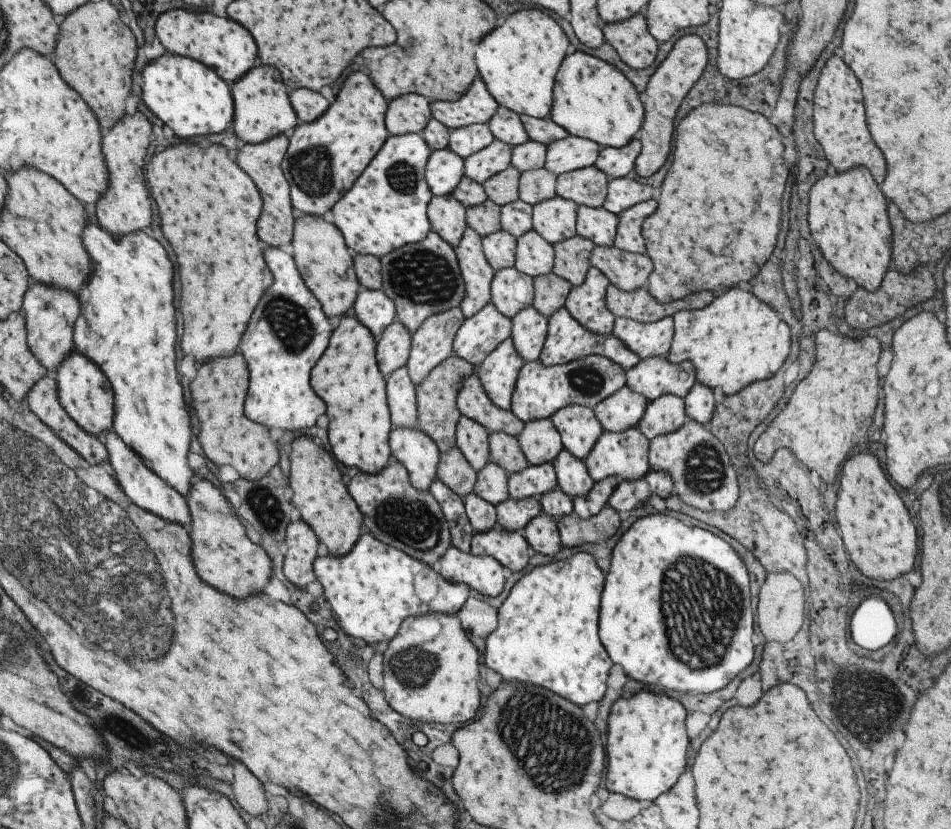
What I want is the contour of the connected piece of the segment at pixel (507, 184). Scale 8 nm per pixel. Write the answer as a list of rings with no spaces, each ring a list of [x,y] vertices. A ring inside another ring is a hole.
[[[510,165],[506,170],[495,174],[483,182],[488,199],[498,206],[514,202],[519,198],[519,178],[521,172]]]

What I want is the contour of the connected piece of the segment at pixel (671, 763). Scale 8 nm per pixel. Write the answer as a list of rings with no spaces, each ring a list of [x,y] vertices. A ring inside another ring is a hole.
[[[646,688],[630,698],[620,697],[616,700],[611,707],[607,725],[609,736],[607,753],[610,758],[610,766],[606,772],[607,789],[611,793],[622,793],[627,797],[649,803],[654,803],[663,792],[670,790],[676,784],[680,774],[689,768],[687,758],[691,740],[685,723],[687,713],[682,703],[675,698]]]

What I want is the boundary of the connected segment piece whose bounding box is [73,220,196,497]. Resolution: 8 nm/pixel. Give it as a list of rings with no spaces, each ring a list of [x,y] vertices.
[[[91,220],[87,222],[86,228],[82,233],[82,240],[87,250],[87,254],[90,254],[92,258],[92,276],[90,280],[86,279],[86,286],[82,288],[80,292],[80,306],[82,306],[82,314],[74,326],[74,344],[75,350],[81,355],[85,355],[87,359],[90,359],[94,364],[97,364],[102,372],[106,375],[106,378],[112,385],[114,393],[114,422],[113,430],[115,433],[129,446],[136,454],[142,457],[145,465],[152,469],[160,478],[163,478],[174,490],[177,490],[185,497],[189,494],[193,488],[193,484],[196,478],[194,470],[188,463],[188,452],[190,452],[190,438],[192,438],[192,424],[190,424],[190,412],[188,412],[188,406],[184,402],[184,394],[182,394],[182,386],[178,382],[178,374],[176,374],[176,308],[174,308],[174,290],[172,290],[172,262],[168,260],[168,254],[166,250],[150,236],[146,236],[144,232],[130,233],[124,237],[115,237],[113,234],[102,230],[96,223],[92,223]]]

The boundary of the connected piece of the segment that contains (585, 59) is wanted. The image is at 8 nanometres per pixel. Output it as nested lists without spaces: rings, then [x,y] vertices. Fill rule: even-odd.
[[[585,49],[571,50],[562,61],[553,86],[552,120],[570,135],[593,140],[600,146],[626,146],[642,126],[645,108],[637,88],[613,64],[588,54]]]

